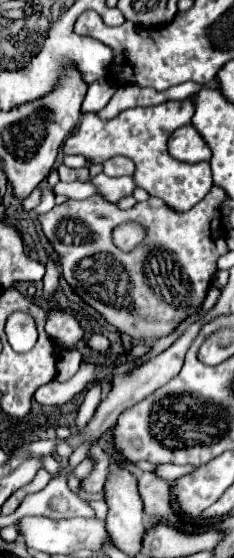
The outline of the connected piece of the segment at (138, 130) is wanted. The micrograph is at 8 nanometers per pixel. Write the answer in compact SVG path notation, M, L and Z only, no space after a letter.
M190 96L186 100L170 100L158 106L128 108L110 120L102 120L96 112L86 112L80 116L74 134L64 142L64 154L82 154L88 160L88 166L100 164L118 154L128 156L136 164L136 172L132 176L136 186L144 188L150 196L162 198L170 208L186 212L196 204L196 198L204 198L208 194L208 188L212 188L210 164L178 162L168 154L166 148L170 134L190 124L192 116L194 116L194 102Z

